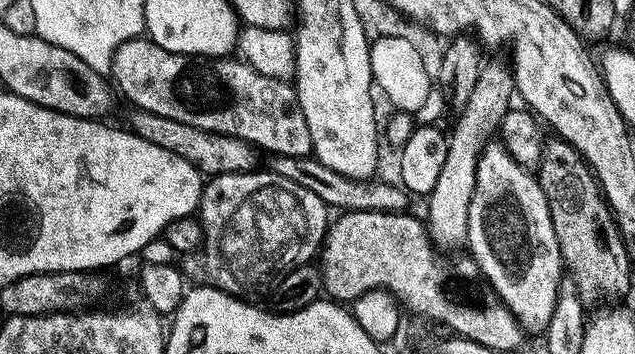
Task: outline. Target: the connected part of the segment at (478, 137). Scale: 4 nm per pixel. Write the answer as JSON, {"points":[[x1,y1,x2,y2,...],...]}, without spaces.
{"points":[[487,61,482,67,472,96,459,113,463,114,459,116,458,123,454,126,454,135,452,133,449,135,448,156,444,156,444,168,436,180,436,188,432,188,428,196,430,207,427,208,426,214,424,213,424,218,435,247,458,246,461,242,463,245,467,241,470,232,468,208,472,204,472,192,476,188,476,168,482,155,482,148,499,129,500,119,511,105,510,97,513,99,515,94,516,87,511,67]]}

